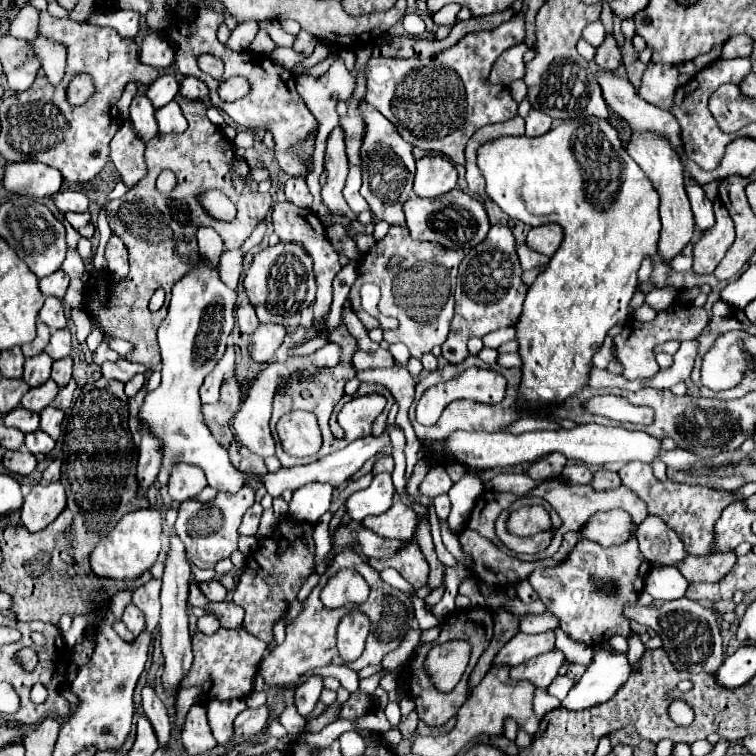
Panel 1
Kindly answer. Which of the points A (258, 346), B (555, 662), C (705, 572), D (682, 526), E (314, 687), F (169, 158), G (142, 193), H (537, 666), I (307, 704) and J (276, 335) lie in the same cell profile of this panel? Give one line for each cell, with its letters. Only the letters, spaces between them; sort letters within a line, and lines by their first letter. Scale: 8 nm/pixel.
A J
B H
C
D
E I
F G

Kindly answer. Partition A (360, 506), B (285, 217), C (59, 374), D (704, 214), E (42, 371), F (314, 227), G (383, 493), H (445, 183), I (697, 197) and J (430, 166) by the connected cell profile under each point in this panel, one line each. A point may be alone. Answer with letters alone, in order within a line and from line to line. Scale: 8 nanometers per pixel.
A G
B F
C
D I
E
H J

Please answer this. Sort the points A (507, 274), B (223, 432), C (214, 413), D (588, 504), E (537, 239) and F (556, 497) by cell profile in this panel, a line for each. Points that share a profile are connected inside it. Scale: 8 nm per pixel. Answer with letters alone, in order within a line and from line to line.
A
B C
D F
E

